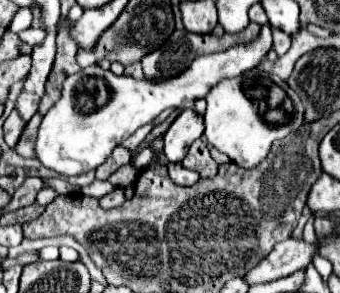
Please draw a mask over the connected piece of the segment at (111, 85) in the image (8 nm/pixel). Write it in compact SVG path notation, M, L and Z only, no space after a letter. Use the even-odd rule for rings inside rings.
M266 24L262 26L260 36L256 36L248 44L238 44L216 54L200 56L192 62L188 70L184 70L184 74L176 78L168 78L168 82L134 80L126 74L114 76L110 70L102 70L100 66L90 66L88 70L80 70L66 78L60 100L42 118L36 146L34 146L36 158L42 162L42 166L64 176L76 176L94 170L134 130L152 122L164 108L192 106L194 100L204 98L210 86L216 86L220 80L234 78L246 70L256 68L262 62L262 58L266 58L270 48L272 48L272 32L268 30ZM100 80L104 84L104 94L106 94L104 102L108 104L98 108L94 102L100 92Z

